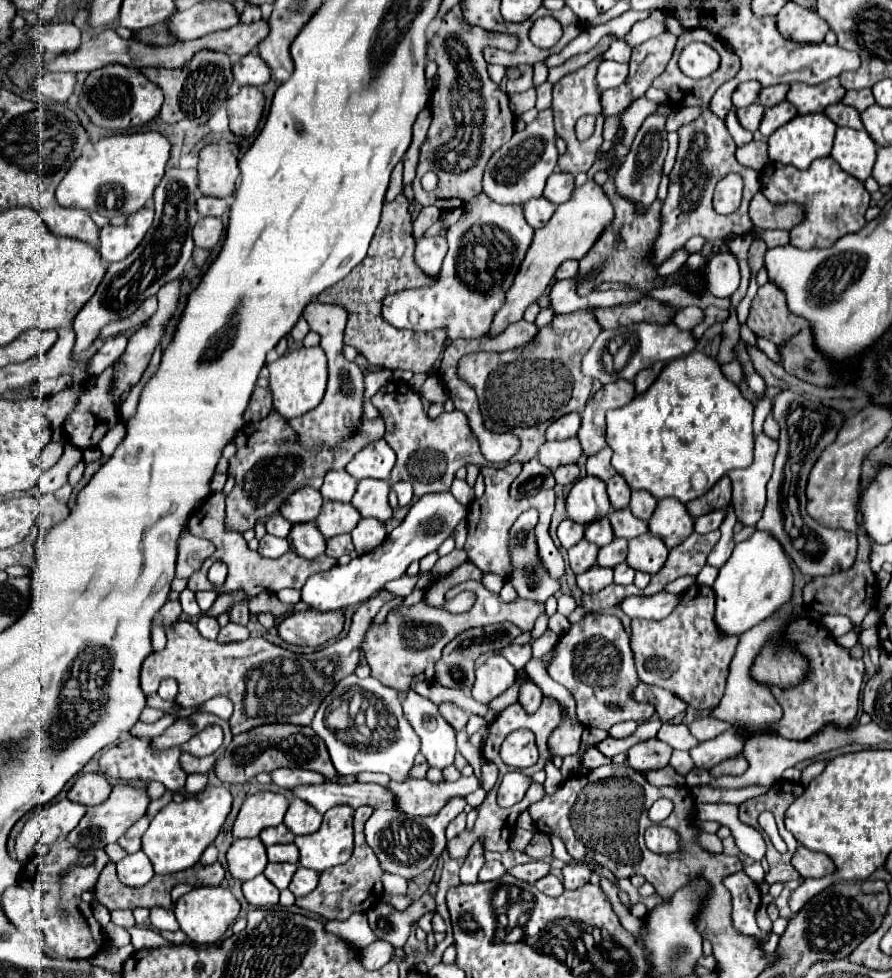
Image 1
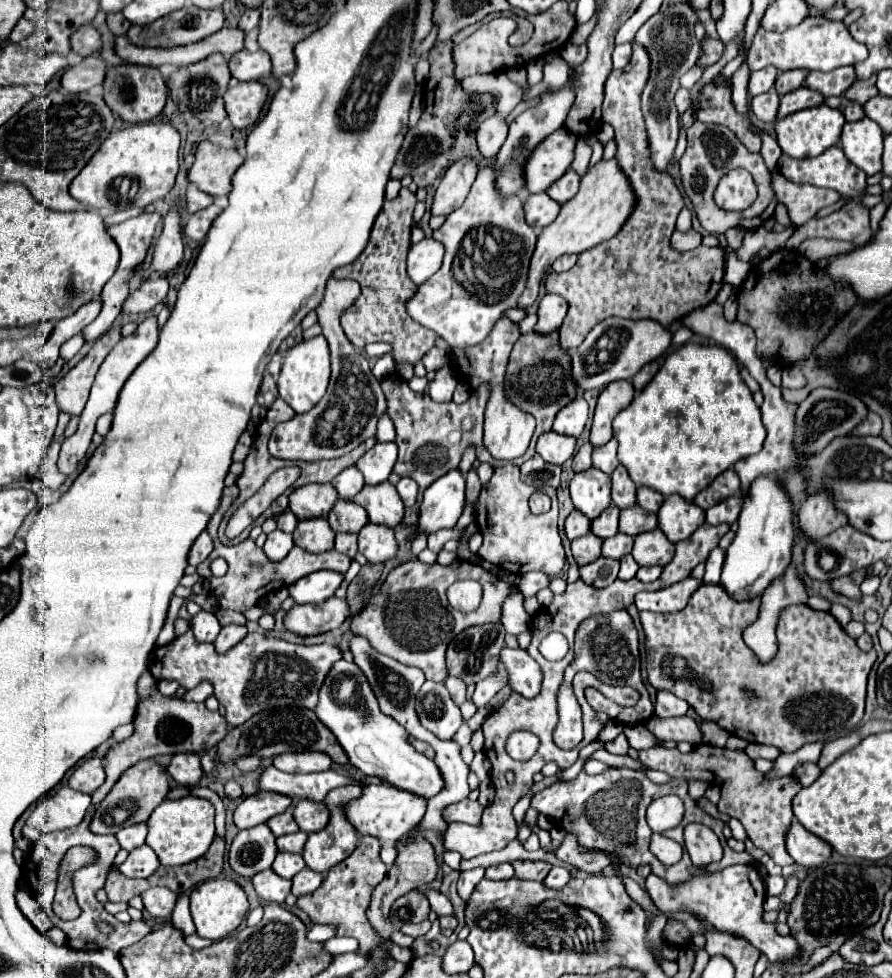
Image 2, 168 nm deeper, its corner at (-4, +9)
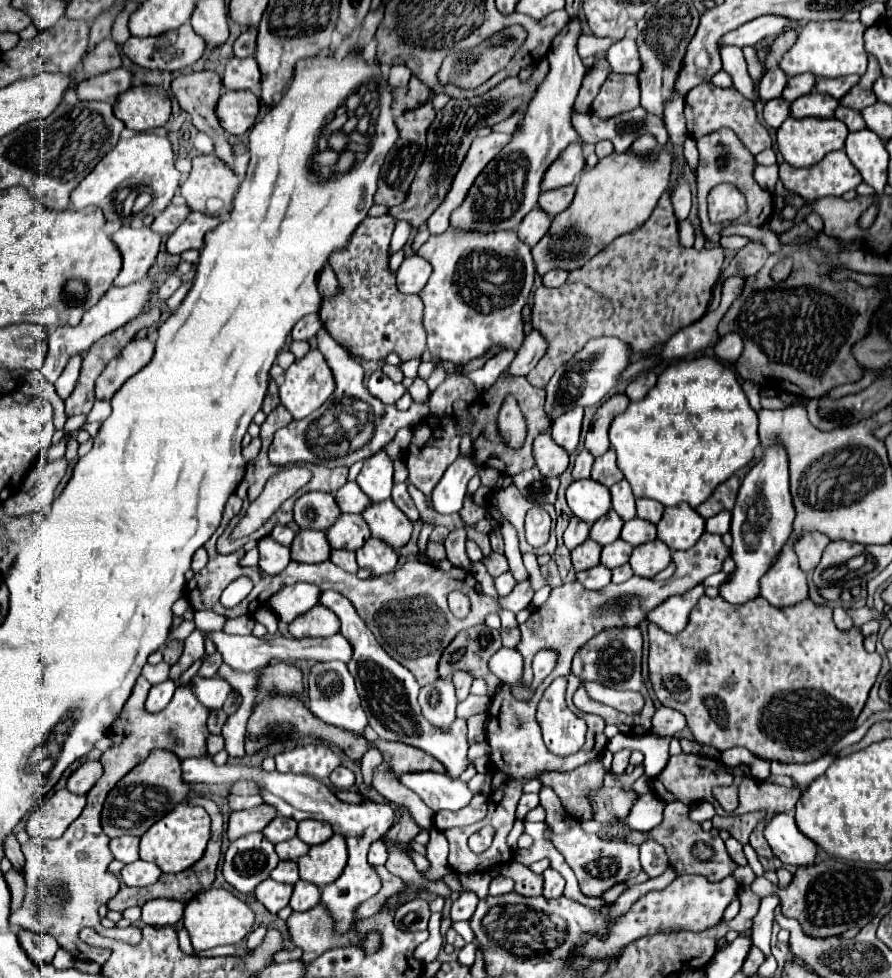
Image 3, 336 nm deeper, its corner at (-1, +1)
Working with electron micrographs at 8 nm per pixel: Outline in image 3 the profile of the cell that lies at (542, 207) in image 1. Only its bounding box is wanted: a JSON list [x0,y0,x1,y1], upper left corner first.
[517,208,551,246]

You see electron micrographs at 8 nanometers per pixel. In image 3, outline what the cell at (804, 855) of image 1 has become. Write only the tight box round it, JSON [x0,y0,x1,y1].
[763,812,817,866]

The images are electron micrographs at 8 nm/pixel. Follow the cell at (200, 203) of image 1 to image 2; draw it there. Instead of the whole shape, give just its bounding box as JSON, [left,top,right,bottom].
[186,186,214,214]

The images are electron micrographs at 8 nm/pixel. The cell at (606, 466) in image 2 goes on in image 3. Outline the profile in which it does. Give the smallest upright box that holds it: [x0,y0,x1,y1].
[591,450,623,486]

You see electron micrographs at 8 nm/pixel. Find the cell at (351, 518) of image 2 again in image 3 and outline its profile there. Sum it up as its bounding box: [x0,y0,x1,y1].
[327,514,369,550]

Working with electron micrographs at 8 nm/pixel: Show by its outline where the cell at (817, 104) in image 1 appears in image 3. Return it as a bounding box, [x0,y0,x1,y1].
[815,74,859,98]

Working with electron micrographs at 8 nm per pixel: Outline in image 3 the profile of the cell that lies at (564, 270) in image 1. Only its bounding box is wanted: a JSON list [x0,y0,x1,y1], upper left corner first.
[543,270,567,288]

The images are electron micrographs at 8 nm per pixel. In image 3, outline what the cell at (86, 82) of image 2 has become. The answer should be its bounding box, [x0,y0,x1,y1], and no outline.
[77,68,133,100]

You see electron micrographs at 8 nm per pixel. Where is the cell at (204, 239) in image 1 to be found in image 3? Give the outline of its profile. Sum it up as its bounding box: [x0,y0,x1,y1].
[167,212,219,254]

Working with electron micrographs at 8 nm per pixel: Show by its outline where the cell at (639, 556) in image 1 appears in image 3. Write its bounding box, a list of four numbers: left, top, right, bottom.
[629,540,671,578]

